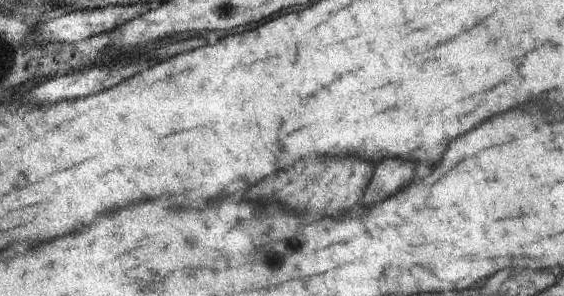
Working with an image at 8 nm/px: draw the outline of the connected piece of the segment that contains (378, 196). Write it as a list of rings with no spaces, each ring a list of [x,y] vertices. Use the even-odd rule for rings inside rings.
[[[387,159],[374,167],[372,181],[363,192],[363,205],[371,207],[385,201],[391,195],[397,195],[407,187],[407,183],[415,175],[415,163],[411,161],[395,161]]]

